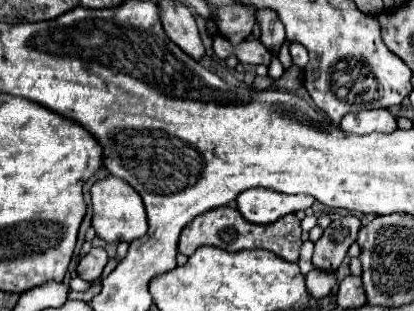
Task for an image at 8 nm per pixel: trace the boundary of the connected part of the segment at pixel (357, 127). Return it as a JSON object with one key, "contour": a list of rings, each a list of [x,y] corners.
{"contour":[[[387,109],[375,111],[361,111],[359,115],[347,115],[341,121],[341,129],[345,133],[393,133],[397,131],[397,117],[391,115]]]}

